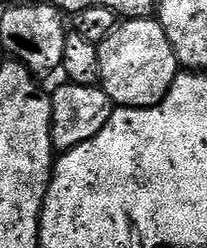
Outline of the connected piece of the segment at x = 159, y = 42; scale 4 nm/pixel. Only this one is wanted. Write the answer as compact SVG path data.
M152 17L121 22L98 46L99 86L117 108L156 107L164 100L181 70L170 37L166 37L162 25Z

